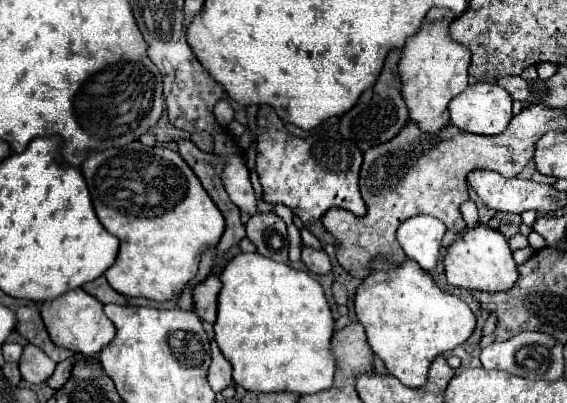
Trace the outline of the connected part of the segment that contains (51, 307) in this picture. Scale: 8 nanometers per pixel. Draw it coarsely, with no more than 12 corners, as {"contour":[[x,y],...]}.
{"contour":[[82,288],[40,312],[58,348],[88,358],[116,334]]}

